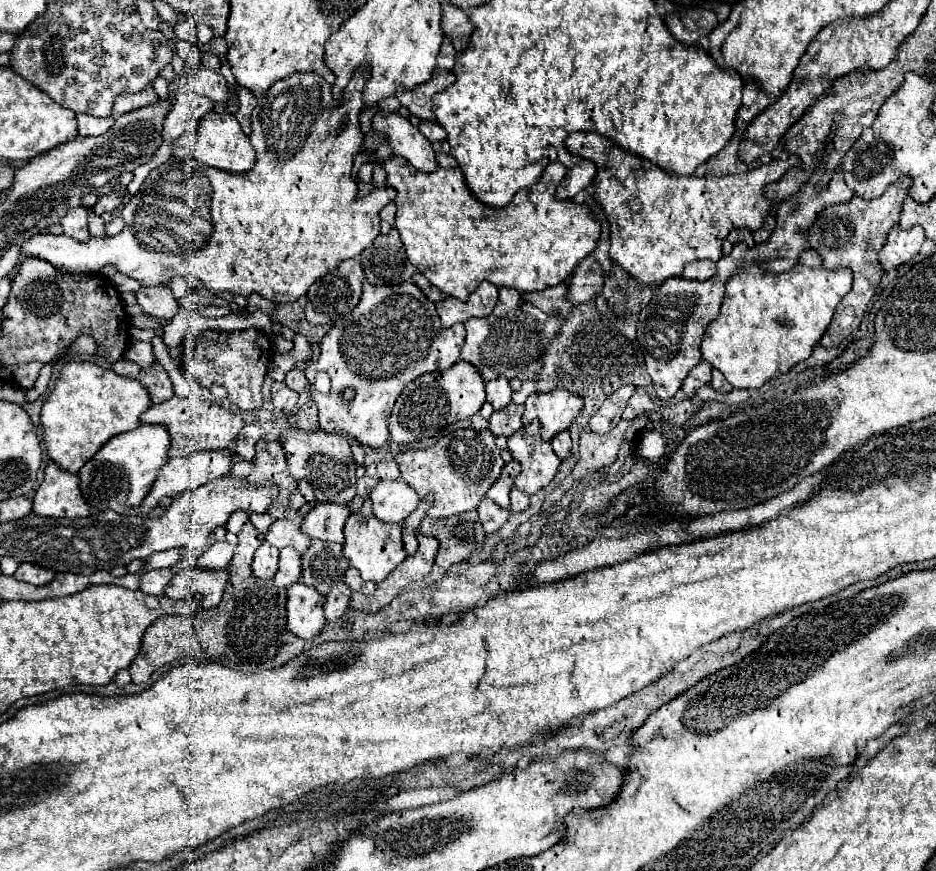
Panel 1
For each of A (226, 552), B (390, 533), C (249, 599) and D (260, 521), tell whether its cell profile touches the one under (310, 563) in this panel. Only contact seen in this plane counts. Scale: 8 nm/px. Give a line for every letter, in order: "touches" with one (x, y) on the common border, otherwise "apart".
A: apart
B: touches (344, 556)
C: apart
D: apart

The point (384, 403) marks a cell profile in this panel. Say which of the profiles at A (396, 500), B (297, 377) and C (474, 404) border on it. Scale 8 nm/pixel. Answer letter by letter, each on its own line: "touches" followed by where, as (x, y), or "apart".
A: apart
B: touches (305, 376)
C: touches (408, 383)

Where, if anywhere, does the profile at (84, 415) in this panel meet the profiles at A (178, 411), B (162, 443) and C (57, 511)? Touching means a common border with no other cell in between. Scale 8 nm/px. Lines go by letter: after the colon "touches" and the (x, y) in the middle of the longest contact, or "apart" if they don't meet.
A: touches (143, 413)
B: touches (105, 444)
C: touches (62, 469)

